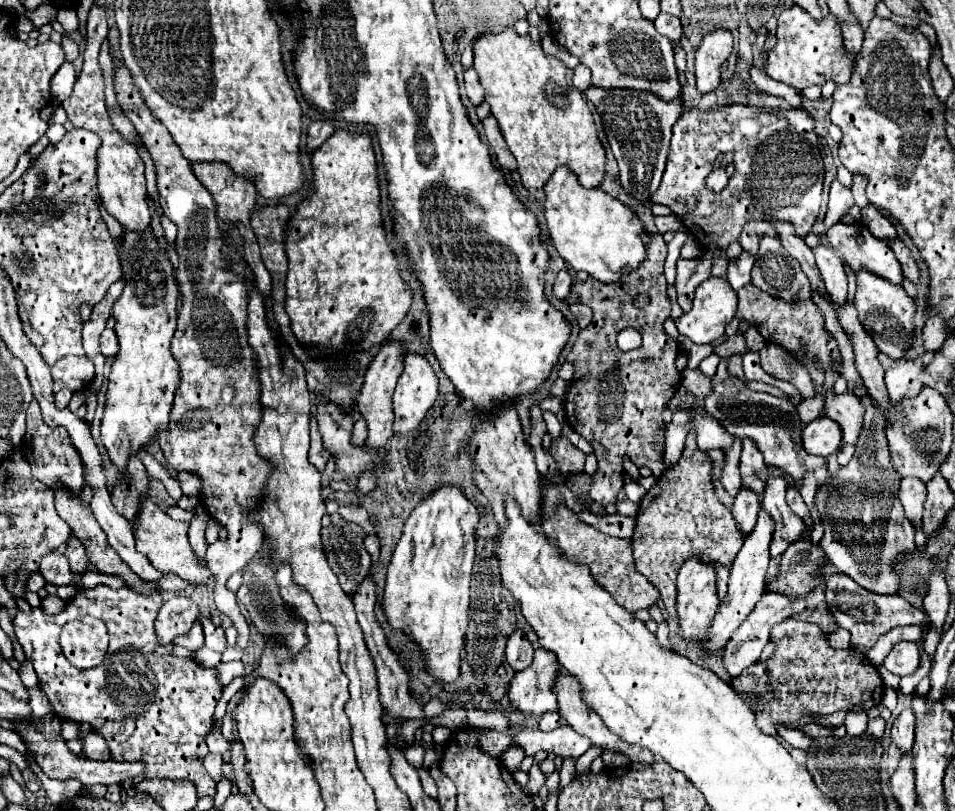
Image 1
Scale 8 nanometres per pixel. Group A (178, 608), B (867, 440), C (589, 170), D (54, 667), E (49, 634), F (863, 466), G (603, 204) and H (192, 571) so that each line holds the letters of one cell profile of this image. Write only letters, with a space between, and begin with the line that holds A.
A
B F
C
D E
G
H

